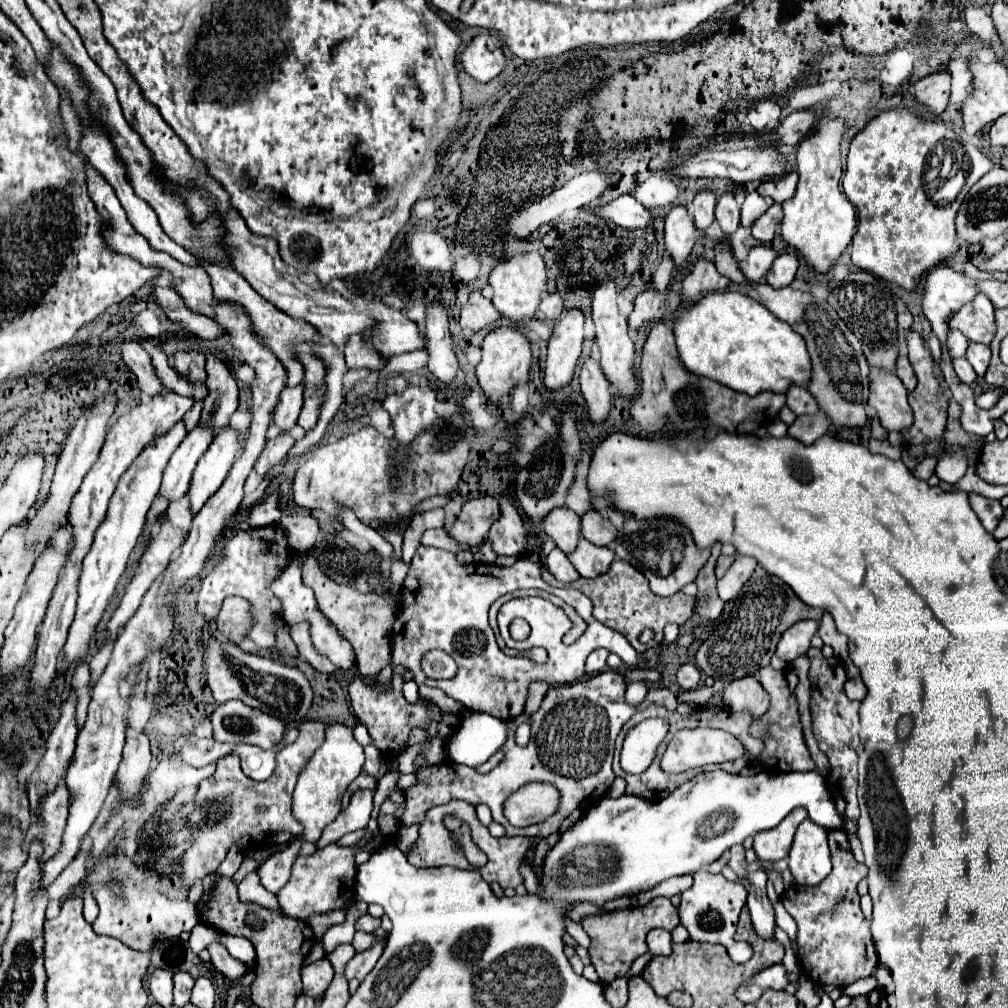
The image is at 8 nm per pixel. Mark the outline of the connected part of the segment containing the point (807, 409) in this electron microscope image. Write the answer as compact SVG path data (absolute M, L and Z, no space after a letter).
M794 386L790 388L790 392L786 394L788 396L788 408L796 414L796 416L802 416L802 414L816 414L820 408L816 404L816 400L810 396L810 392L802 386Z

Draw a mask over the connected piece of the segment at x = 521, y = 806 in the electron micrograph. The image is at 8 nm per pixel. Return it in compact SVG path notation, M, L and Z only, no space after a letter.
M526 784L504 804L504 816L510 824L530 826L546 820L558 808L558 792L552 784Z

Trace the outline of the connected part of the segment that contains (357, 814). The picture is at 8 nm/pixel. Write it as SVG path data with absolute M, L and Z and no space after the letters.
M358 790L354 792L350 804L346 810L338 814L338 818L322 832L322 838L316 842L316 848L324 848L336 840L340 840L344 834L366 828L372 812L372 790Z

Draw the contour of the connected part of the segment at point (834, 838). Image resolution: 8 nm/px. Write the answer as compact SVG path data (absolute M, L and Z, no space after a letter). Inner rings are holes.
M842 830L828 834L832 872L818 886L790 886L782 894L782 904L786 912L798 924L798 946L800 962L806 976L818 986L834 984L836 988L846 988L852 982L872 976L878 964L876 948L870 934L870 920L862 916L860 896L856 886L866 878L866 864L858 864L852 856L850 844Z

